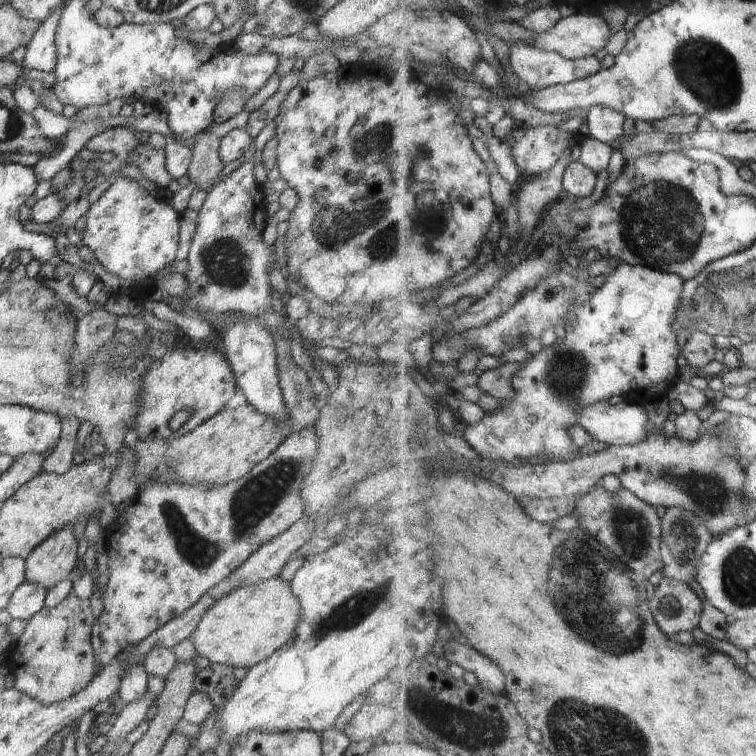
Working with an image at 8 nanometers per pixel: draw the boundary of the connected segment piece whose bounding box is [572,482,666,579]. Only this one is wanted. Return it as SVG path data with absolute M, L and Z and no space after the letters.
M602 482L577 500L577 507L572 516L586 532L613 550L627 564L630 571L640 573L648 579L656 572L665 572L663 519L658 516L654 505L641 499L628 486L623 485L613 493L606 490Z

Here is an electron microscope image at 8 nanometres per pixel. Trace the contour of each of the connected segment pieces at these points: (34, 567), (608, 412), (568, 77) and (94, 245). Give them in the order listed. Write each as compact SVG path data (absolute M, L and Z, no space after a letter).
M68 524L54 531L25 558L26 583L39 584L50 590L60 581L68 580L70 572L77 566L76 561L82 550L82 545L76 542L74 526Z
M603 400L584 405L579 424L602 444L633 445L648 438L650 420L644 406L625 402L610 404Z
M517 44L517 46L510 62L515 73L532 89L542 90L554 85L567 85L578 79L590 78L602 70L602 62L598 57L588 56L574 60L554 51L540 50L530 44Z
M118 176L92 205L84 223L81 246L94 252L96 261L122 280L128 280L131 288L142 287L142 294L154 288L156 274L176 258L181 214L172 205L156 200L154 193L138 181Z

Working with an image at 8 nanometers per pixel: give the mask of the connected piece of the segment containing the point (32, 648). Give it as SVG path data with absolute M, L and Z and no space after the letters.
M70 593L58 606L44 607L29 618L24 632L17 638L7 655L14 664L15 687L41 703L52 704L84 690L95 674L95 658L91 645L93 617L89 599L81 599Z

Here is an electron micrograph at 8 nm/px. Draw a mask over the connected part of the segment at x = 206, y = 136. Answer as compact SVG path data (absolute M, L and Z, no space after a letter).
M212 131L201 133L201 137L191 146L193 154L189 164L189 176L200 190L210 190L218 180L218 174L224 167L219 157L221 138Z

